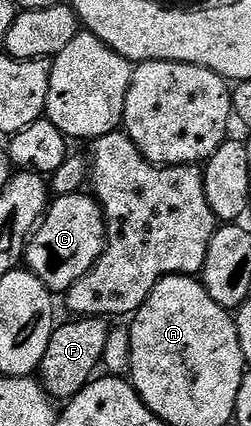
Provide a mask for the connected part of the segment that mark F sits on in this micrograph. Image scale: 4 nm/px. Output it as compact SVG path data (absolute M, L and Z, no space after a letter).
M75 317L70 321L72 323L60 322L56 326L49 337L49 349L45 349L45 357L41 357L37 372L39 382L55 401L72 399L81 393L84 385L96 378L98 371L95 370L104 362L112 328L112 324L103 317Z

